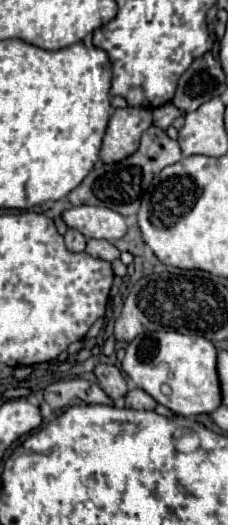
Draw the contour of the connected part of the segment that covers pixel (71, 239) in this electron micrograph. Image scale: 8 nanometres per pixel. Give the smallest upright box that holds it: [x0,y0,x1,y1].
[65,229,87,251]

